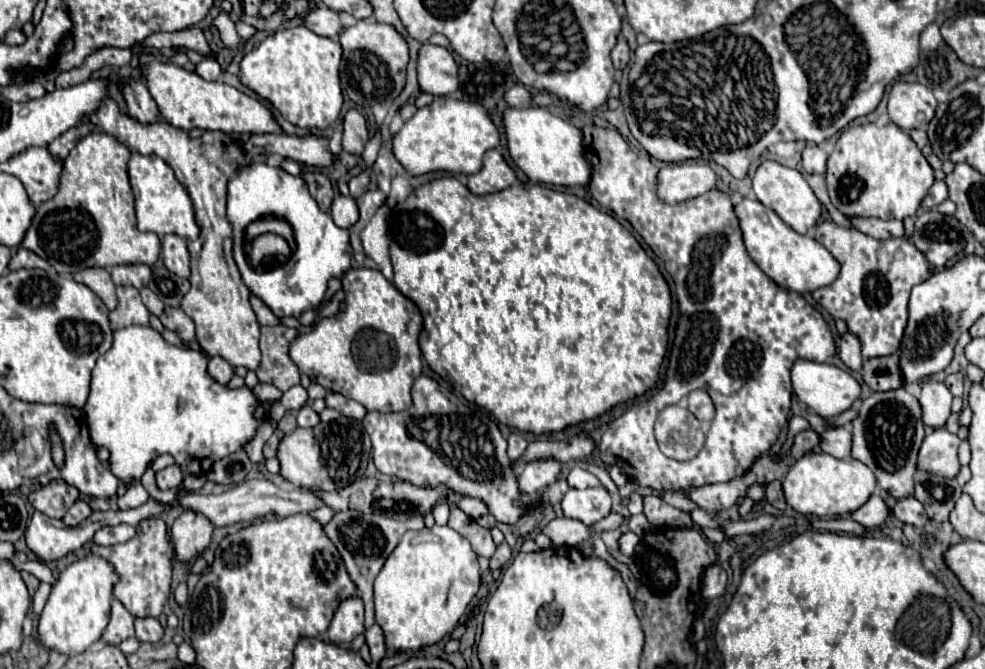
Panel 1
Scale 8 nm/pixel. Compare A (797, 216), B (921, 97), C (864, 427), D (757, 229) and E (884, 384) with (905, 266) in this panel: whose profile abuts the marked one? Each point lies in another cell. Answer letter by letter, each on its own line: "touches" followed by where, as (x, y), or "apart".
A: touches (816, 225)
B: apart
C: apart
D: touches (831, 255)
E: touches (880, 356)

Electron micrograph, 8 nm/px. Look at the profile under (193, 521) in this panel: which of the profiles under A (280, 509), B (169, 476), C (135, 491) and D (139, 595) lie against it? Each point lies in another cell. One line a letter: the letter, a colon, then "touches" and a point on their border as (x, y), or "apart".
A: touches (203, 515)
B: apart
C: apart
D: touches (172, 545)

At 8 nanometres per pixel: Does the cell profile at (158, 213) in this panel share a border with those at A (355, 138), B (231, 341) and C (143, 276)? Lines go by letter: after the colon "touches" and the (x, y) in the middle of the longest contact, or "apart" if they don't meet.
A: apart
B: touches (180, 182)
C: apart

